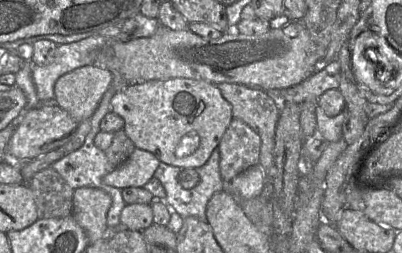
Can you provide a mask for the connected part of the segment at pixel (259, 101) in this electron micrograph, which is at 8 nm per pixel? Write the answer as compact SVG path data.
M234 83L215 84L222 96L232 107L234 118L240 119L258 133L261 139L259 165L262 167L268 183L274 178L274 145L276 126L281 113L279 101L268 92Z

